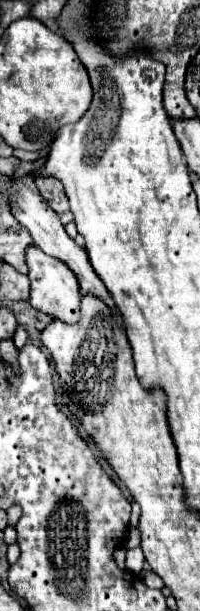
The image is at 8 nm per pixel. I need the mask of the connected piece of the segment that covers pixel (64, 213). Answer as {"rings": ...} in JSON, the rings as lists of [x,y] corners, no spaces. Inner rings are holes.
{"rings":[[[33,176],[33,180],[35,180],[41,196],[61,216],[61,222],[63,224],[73,222],[73,214],[69,210],[69,200],[67,200],[67,194],[63,190],[63,184],[57,178],[51,178],[51,176]]]}

